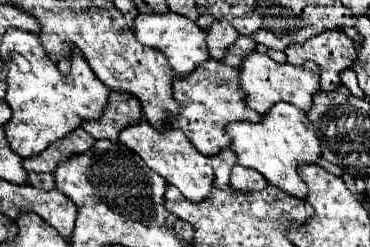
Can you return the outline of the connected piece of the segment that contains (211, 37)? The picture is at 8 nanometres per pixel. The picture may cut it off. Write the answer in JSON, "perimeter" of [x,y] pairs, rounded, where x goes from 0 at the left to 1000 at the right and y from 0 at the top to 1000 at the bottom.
{"perimeter":[[[581,85],[559,126],[554,126],[554,158],[565,182],[565,215],[576,239],[597,239],[608,198],[641,158],[641,126],[614,93],[614,85]]]}

